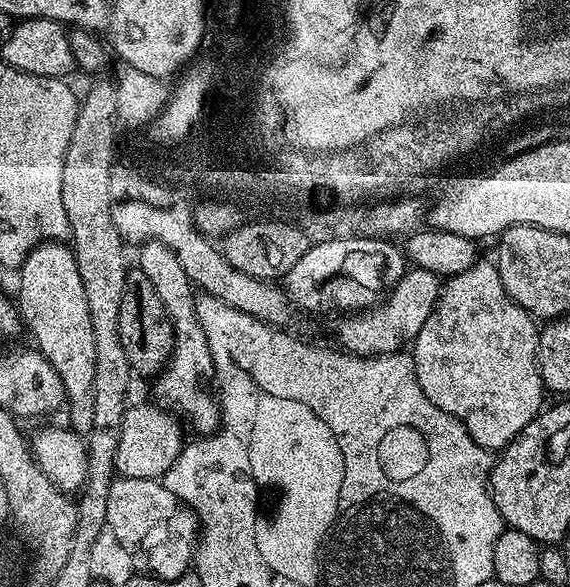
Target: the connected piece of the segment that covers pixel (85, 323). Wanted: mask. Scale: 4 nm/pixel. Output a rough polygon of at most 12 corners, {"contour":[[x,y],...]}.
{"contour":[[32,250],[17,309],[68,395],[90,395],[97,348],[74,250]]}

